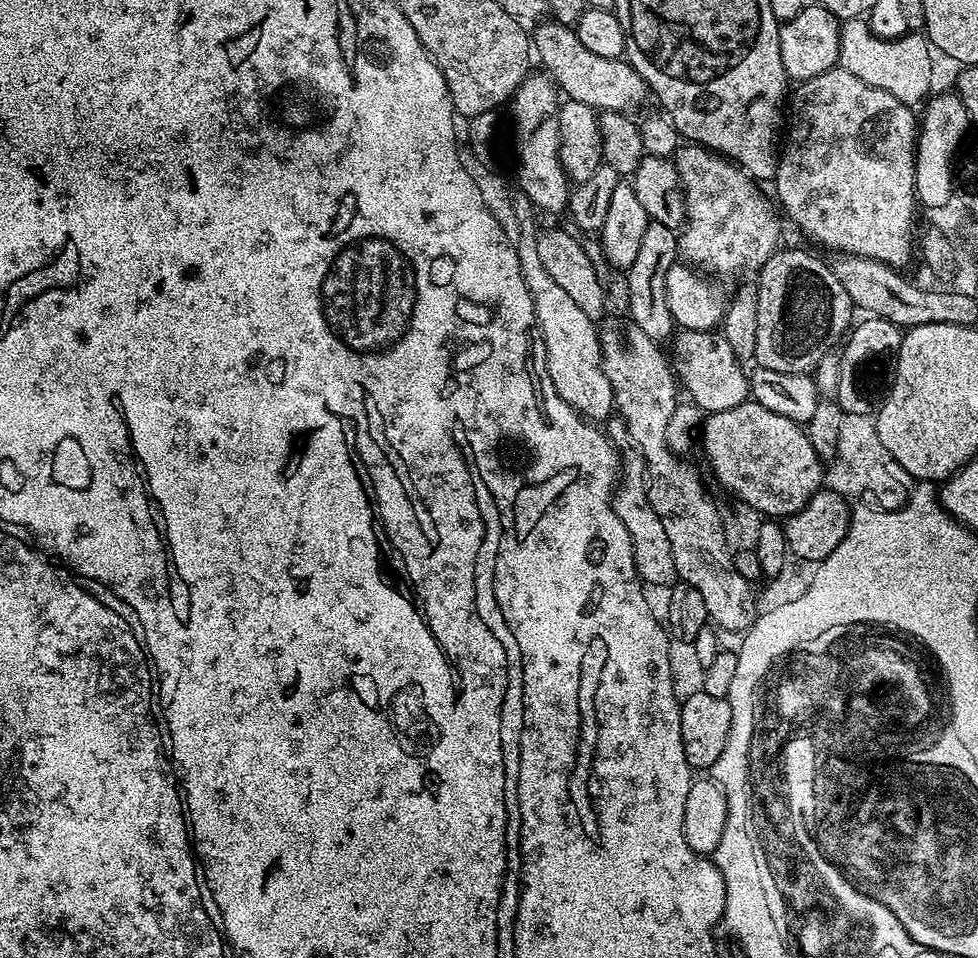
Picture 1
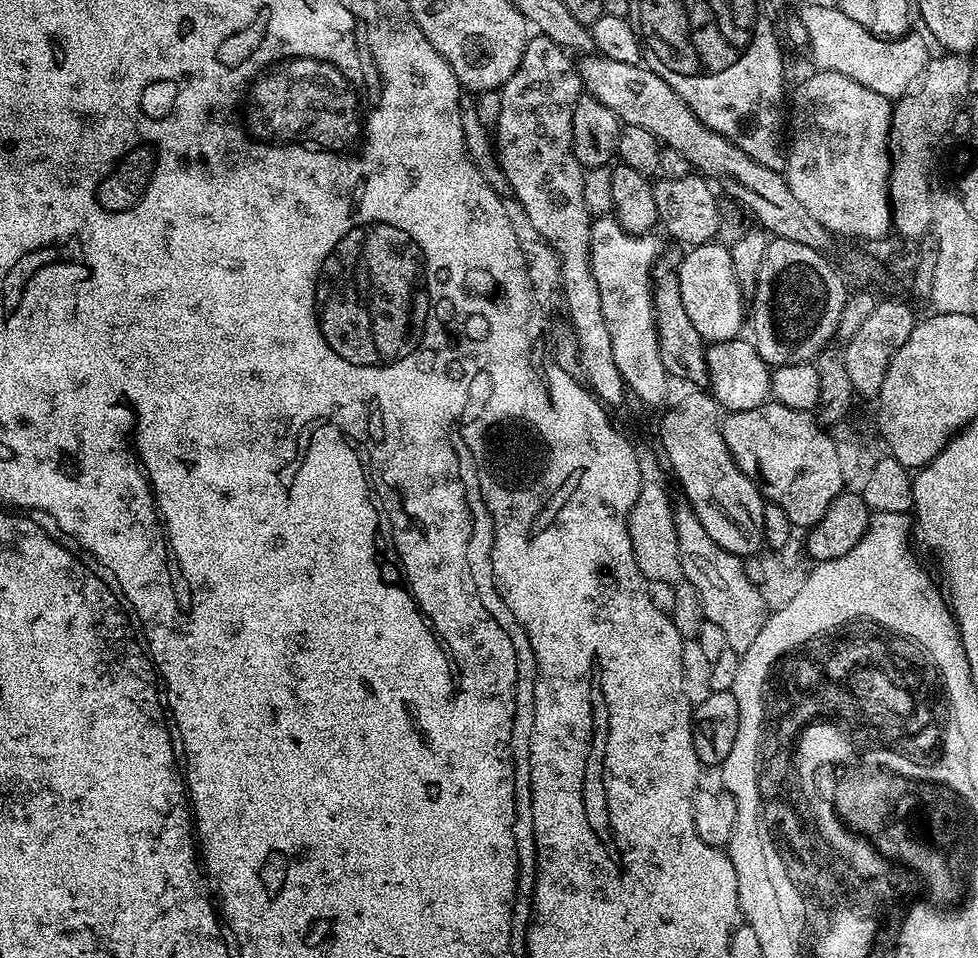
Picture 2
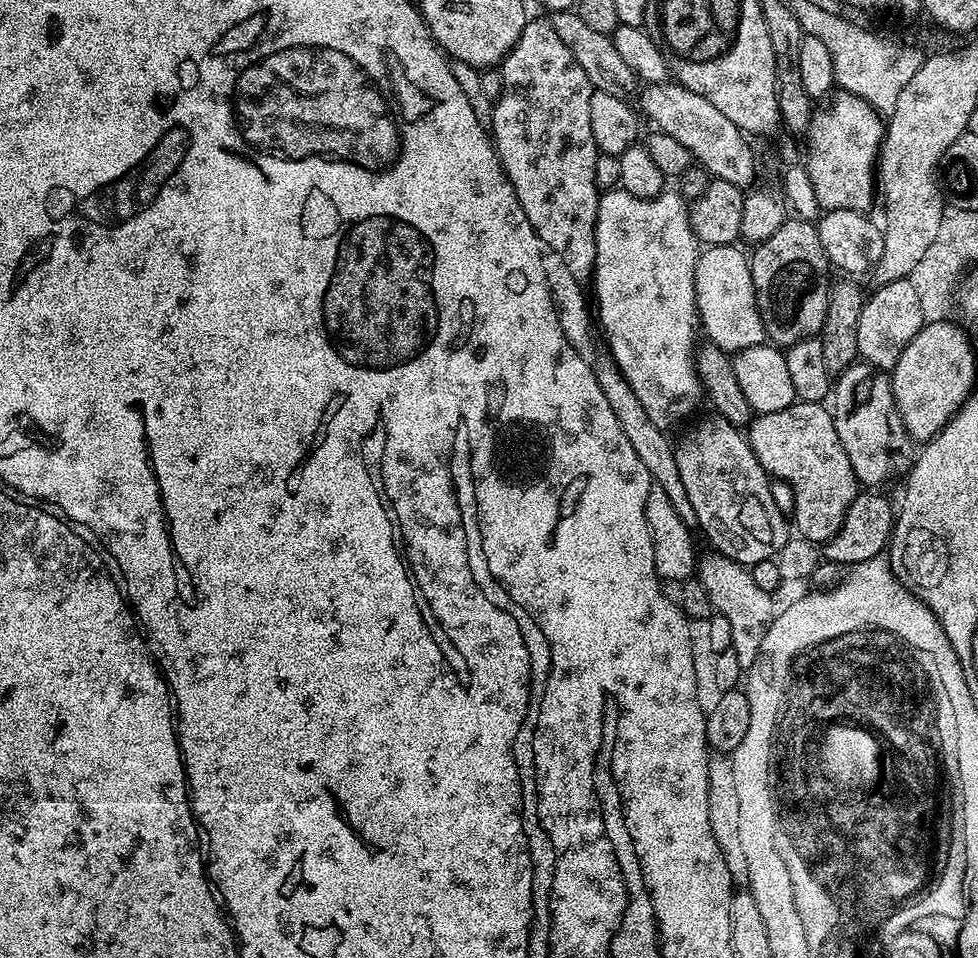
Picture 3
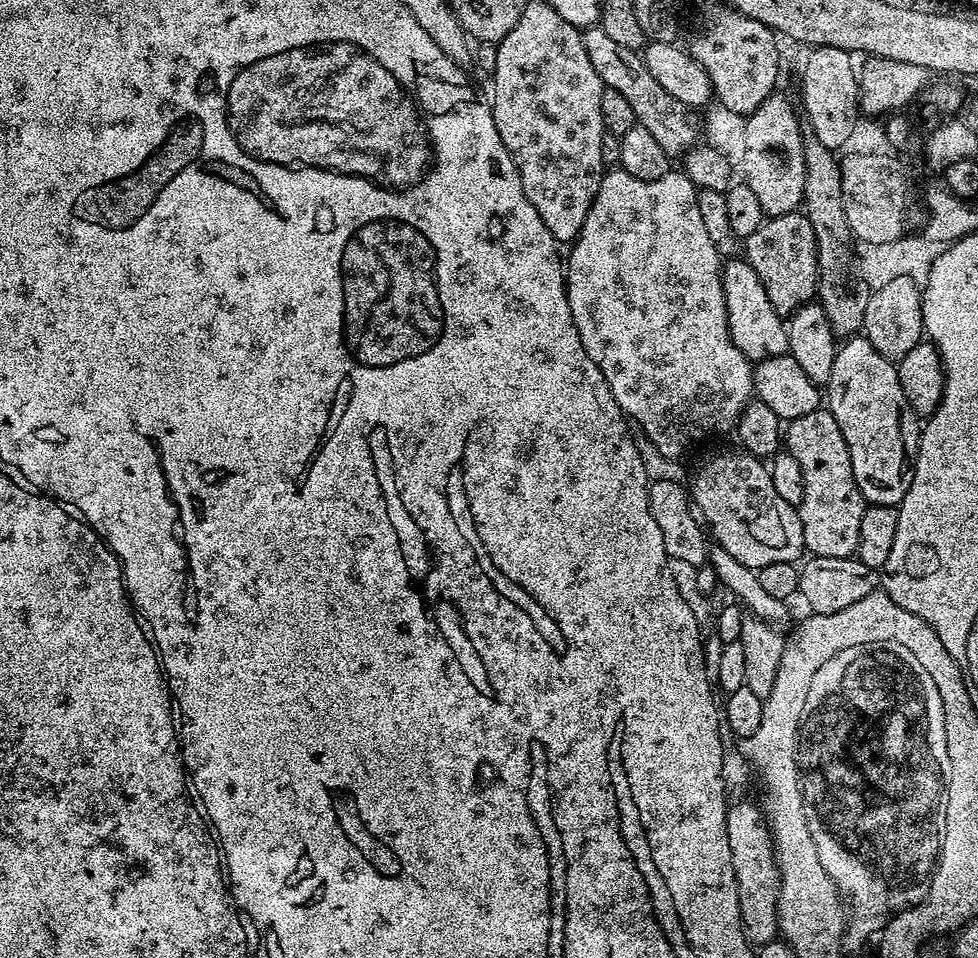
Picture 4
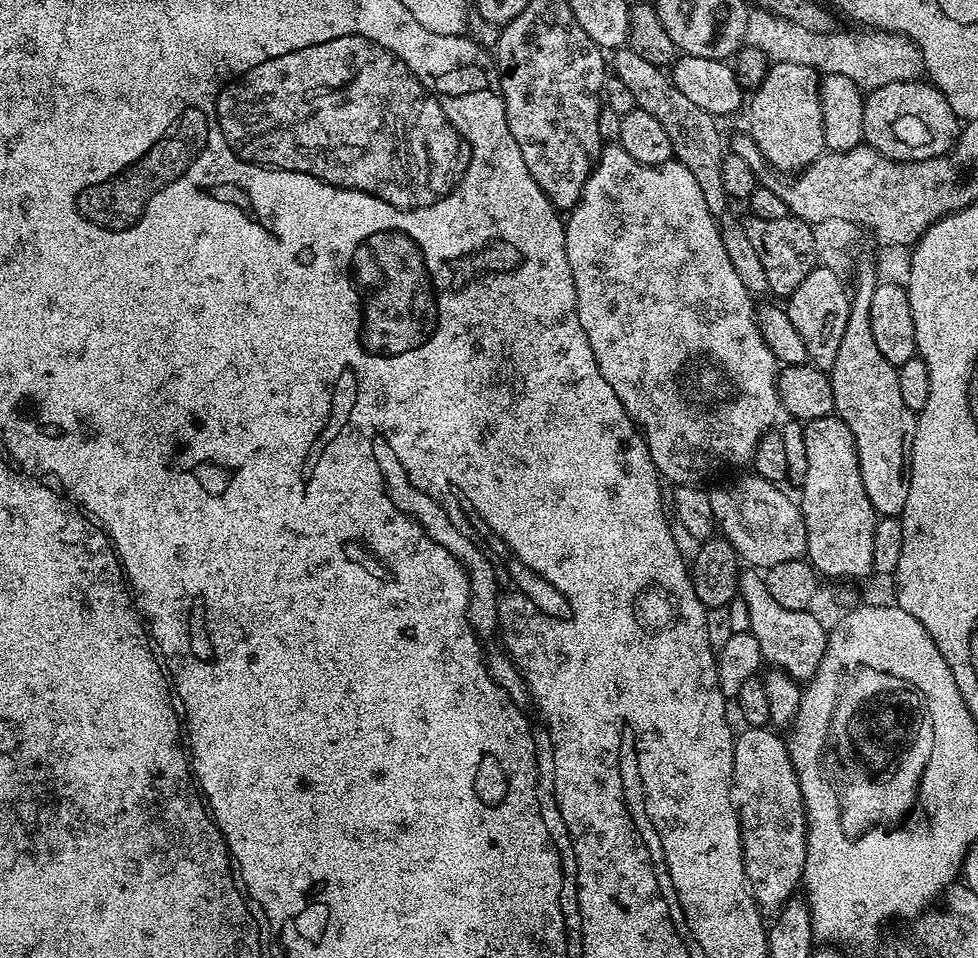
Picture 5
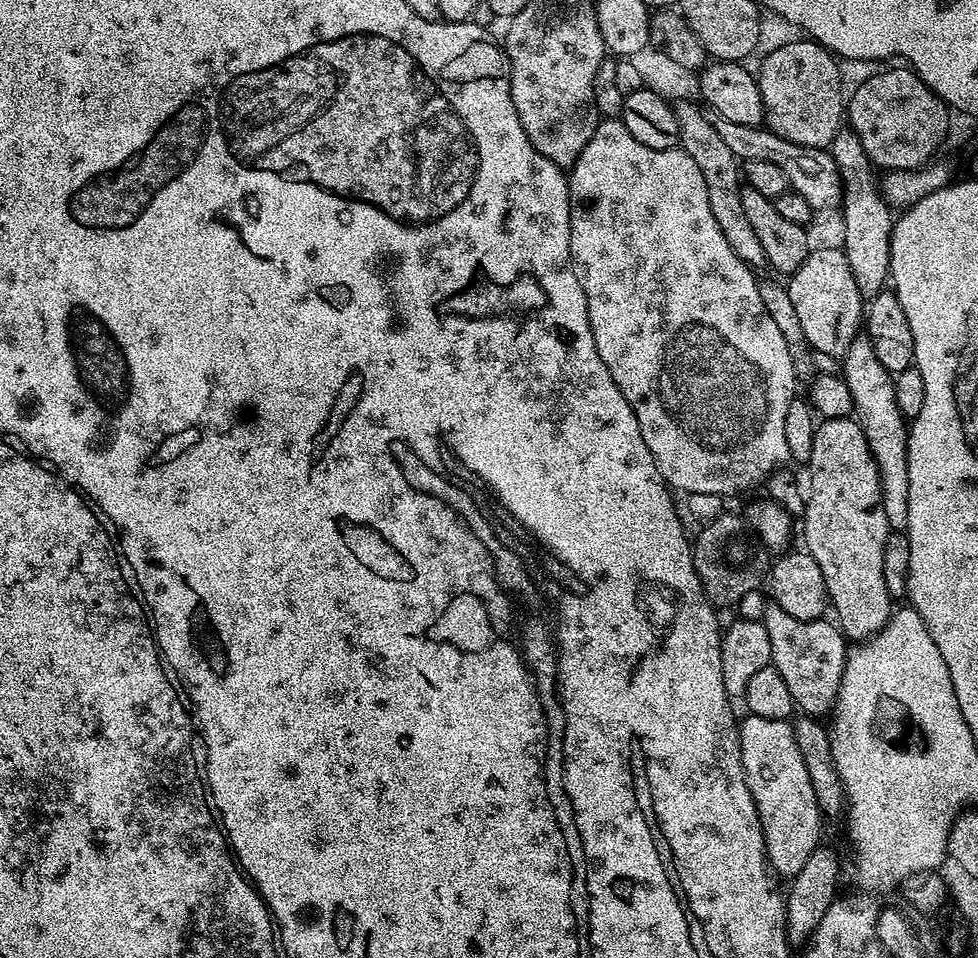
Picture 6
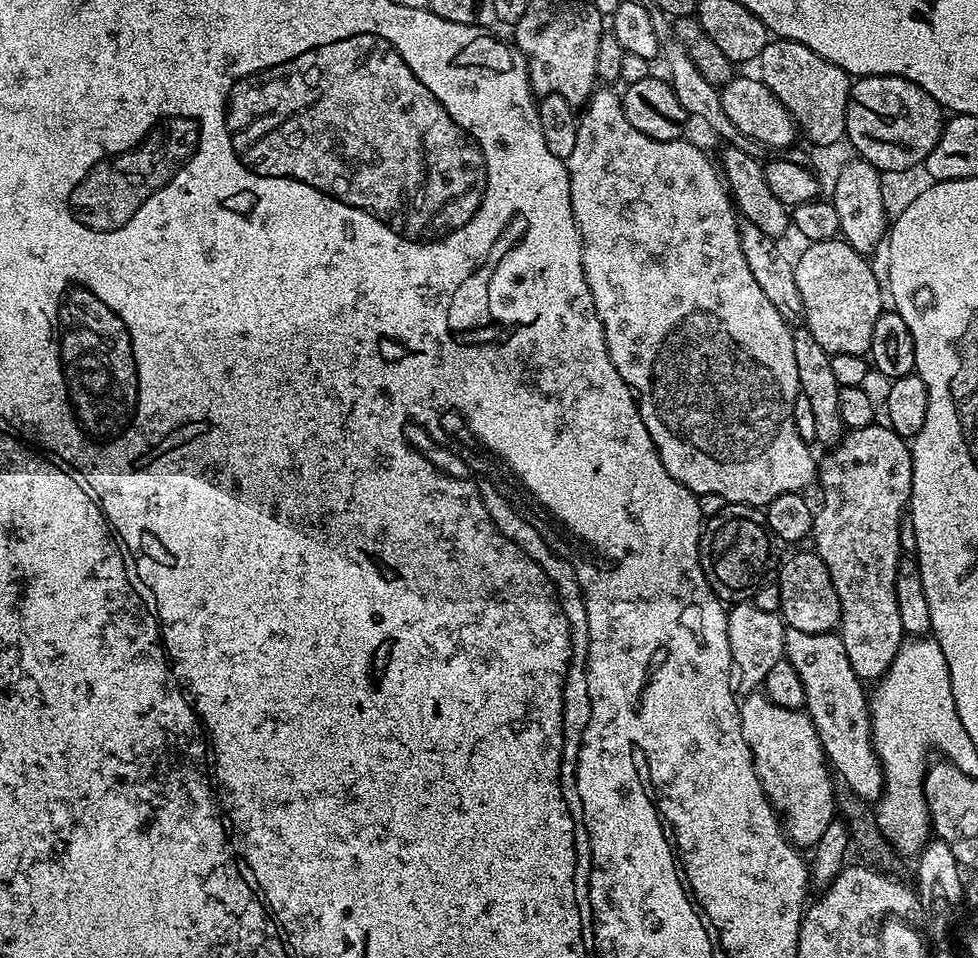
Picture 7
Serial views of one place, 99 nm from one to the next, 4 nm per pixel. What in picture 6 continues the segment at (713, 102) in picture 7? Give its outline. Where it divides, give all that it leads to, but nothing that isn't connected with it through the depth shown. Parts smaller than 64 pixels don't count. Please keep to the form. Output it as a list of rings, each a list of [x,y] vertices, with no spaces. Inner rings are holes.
[[[717,119],[715,121],[718,135],[726,146],[736,155],[737,161],[761,160],[772,162],[786,174],[788,187],[797,192],[806,202],[810,202],[813,210],[839,209],[844,195],[844,181],[840,179],[840,171],[834,162],[831,151],[810,146],[798,146],[794,142],[786,142],[778,134],[769,132],[764,126],[742,126],[738,122]]]

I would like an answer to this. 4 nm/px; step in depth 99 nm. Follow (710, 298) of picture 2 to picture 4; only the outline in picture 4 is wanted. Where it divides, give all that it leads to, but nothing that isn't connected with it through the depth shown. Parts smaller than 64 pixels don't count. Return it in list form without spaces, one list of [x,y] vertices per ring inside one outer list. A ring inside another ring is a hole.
[[[729,259],[721,269],[721,276],[727,310],[728,336],[734,342],[735,348],[753,362],[785,355],[788,351],[787,327],[770,305],[758,274],[754,273],[754,268],[748,264],[747,259]]]

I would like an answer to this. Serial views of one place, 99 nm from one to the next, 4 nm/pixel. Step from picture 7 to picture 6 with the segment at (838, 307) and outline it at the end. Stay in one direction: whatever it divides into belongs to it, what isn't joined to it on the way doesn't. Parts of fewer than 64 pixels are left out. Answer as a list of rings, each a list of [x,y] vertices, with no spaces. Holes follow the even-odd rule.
[[[843,247],[832,250],[809,251],[802,266],[787,277],[786,287],[790,294],[790,302],[794,302],[794,311],[798,314],[798,322],[802,325],[802,334],[806,334],[806,342],[813,353],[821,356],[839,356],[841,358],[850,350],[850,342],[861,335],[866,315],[866,300],[858,290],[858,282],[850,270],[850,262],[846,262]]]

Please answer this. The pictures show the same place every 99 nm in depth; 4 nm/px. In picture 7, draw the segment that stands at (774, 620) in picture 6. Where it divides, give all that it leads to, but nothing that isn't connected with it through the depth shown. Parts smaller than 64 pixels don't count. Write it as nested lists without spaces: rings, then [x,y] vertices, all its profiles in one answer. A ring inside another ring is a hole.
[[[785,627],[784,659],[794,666],[794,670],[798,670],[798,678],[802,678],[804,708],[814,722],[831,771],[839,779],[841,776],[843,787],[858,794],[858,798],[879,801],[884,793],[884,765],[880,763],[876,747],[872,744],[869,697],[858,674],[854,674],[854,666],[850,666],[850,657],[846,655],[846,646],[842,646],[842,638],[835,631],[805,634],[802,630]]]

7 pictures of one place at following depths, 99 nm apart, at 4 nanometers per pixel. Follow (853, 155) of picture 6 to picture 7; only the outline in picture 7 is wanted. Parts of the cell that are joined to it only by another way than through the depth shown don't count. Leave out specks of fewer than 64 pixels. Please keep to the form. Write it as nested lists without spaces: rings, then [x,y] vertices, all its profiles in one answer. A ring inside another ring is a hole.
[[[859,158],[850,159],[842,167],[840,175],[831,185],[830,199],[834,210],[838,210],[840,236],[854,250],[861,254],[872,254],[876,247],[881,247],[890,227],[890,215],[883,206],[881,173],[870,162]]]

